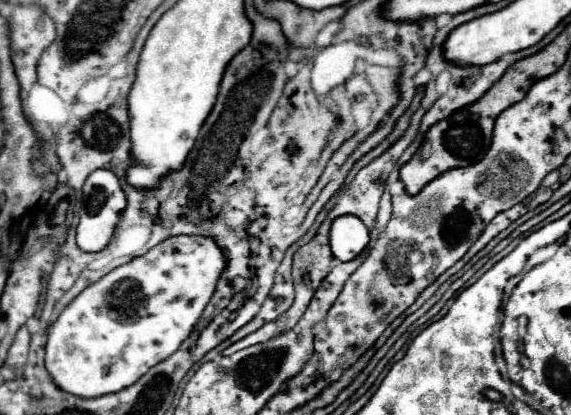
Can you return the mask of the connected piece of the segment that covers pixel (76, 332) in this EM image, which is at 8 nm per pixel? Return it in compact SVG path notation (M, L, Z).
M173 236L87 286L51 324L45 368L55 386L79 398L113 394L169 358L197 324L225 258L211 238Z

